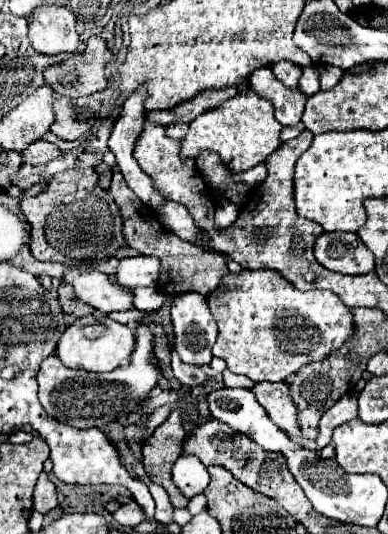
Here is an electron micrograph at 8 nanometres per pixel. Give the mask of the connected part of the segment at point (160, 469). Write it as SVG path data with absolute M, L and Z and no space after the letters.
M173 410L169 418L151 434L149 440L143 442L143 466L151 482L161 484L175 508L187 508L189 500L177 490L171 480L171 466L181 454L181 442L185 438L185 430L181 426L181 412Z

